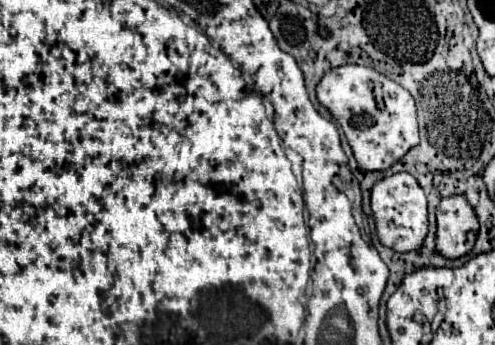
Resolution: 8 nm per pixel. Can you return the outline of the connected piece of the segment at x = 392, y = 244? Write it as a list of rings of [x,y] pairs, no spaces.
[[[395,173],[377,181],[371,189],[371,211],[379,241],[399,253],[421,247],[427,235],[427,199],[411,173]]]

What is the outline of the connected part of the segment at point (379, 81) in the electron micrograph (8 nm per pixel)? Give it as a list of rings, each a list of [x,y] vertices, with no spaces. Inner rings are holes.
[[[341,65],[317,83],[317,99],[341,125],[361,169],[379,171],[391,167],[409,147],[419,143],[417,111],[411,93],[371,67]]]

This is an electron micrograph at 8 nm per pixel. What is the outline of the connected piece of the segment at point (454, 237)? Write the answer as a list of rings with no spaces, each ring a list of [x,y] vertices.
[[[461,195],[445,197],[437,207],[435,249],[445,259],[467,255],[477,239],[479,221],[473,207]]]

